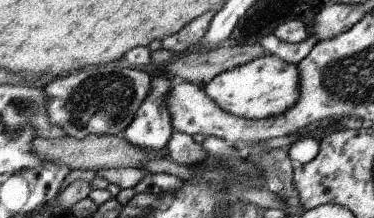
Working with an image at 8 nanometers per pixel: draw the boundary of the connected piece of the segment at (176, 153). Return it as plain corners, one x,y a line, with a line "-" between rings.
172,130
171,136
165,145
165,154
176,164
186,167
201,165
208,155
201,144
195,144
192,137
185,133

